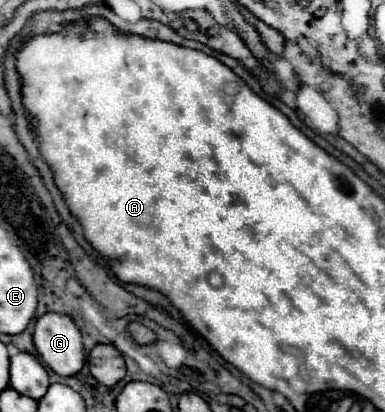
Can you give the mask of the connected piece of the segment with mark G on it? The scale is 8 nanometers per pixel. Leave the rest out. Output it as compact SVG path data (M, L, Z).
M42 314L34 326L34 346L40 358L60 376L72 376L84 366L80 330L66 314Z

